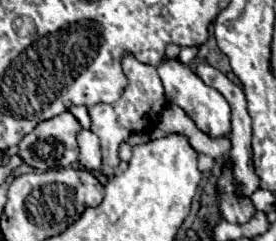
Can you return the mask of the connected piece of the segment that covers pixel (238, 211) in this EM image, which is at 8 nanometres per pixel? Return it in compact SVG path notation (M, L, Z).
M227 165L227 169L223 171L223 175L219 179L219 187L223 191L223 195L221 195L221 215L223 215L225 221L229 221L229 223L245 223L255 215L255 209L253 209L249 199L235 197L235 185L233 185L229 165Z

